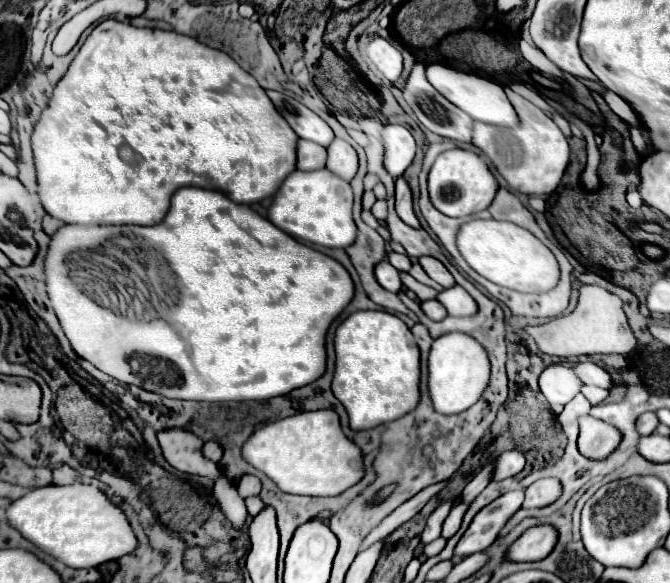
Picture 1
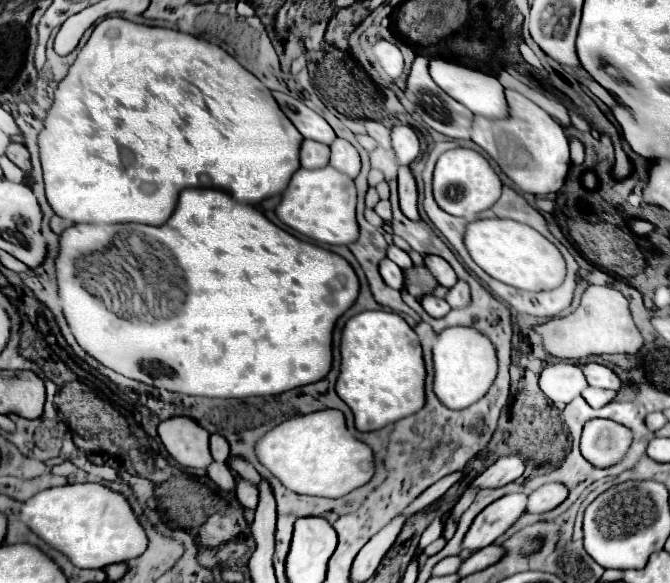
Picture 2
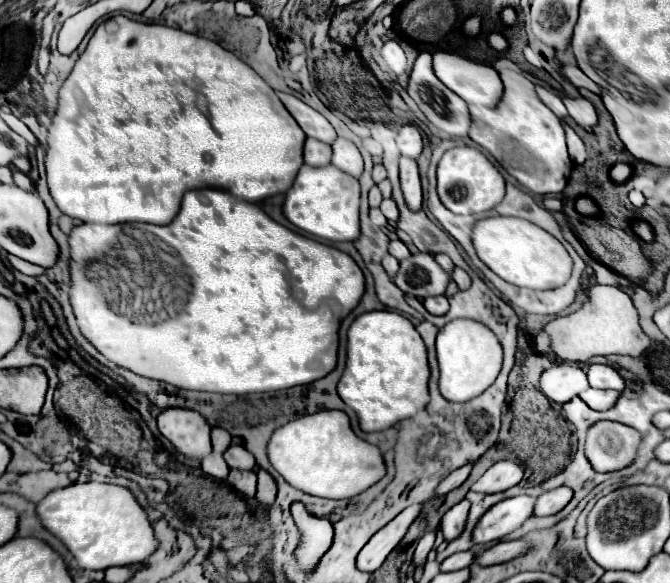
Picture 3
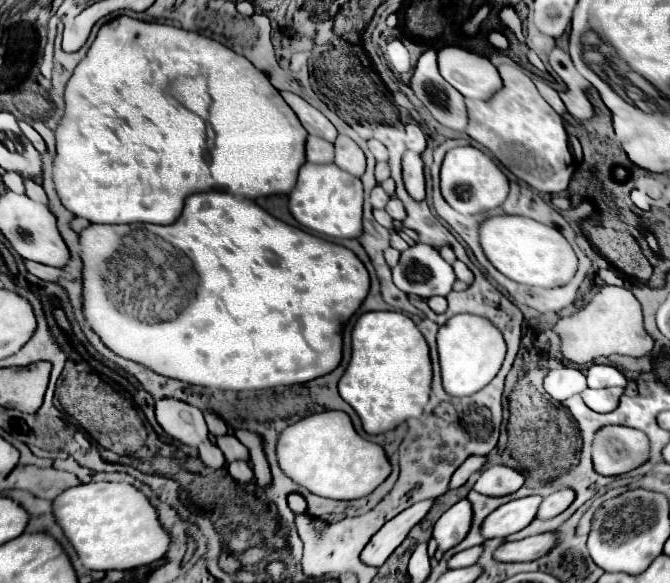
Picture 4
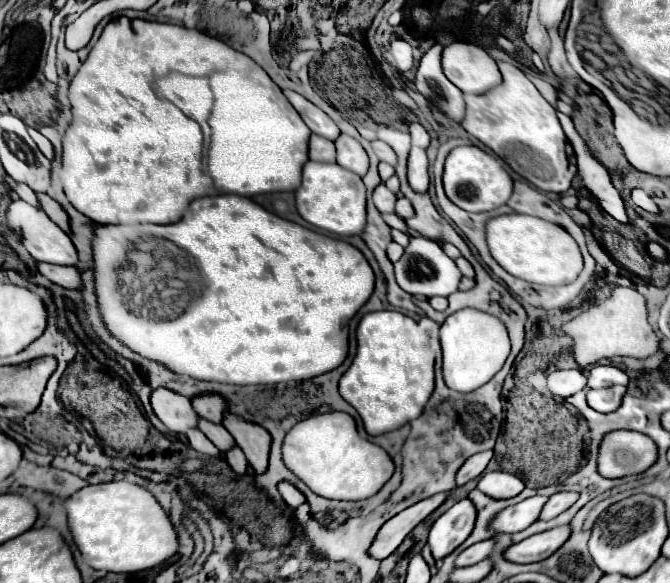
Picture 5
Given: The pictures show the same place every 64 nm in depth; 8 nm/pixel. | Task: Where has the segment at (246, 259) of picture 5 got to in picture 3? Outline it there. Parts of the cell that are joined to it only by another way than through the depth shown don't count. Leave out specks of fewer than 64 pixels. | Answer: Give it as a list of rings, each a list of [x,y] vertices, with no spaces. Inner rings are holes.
[[[216,188],[188,190],[182,198],[180,212],[170,224],[144,224],[144,232],[162,236],[164,244],[176,250],[186,272],[192,272],[192,296],[188,296],[188,304],[176,308],[180,316],[160,320],[160,324],[140,324],[140,320],[128,320],[128,316],[112,312],[108,300],[104,300],[104,292],[100,292],[100,284],[88,280],[88,264],[114,248],[116,226],[80,224],[74,226],[68,236],[72,254],[68,290],[72,312],[82,336],[110,362],[138,376],[166,382],[176,388],[236,396],[310,384],[334,370],[342,316],[348,316],[364,294],[362,270],[348,254],[304,238],[274,222],[256,204]]]

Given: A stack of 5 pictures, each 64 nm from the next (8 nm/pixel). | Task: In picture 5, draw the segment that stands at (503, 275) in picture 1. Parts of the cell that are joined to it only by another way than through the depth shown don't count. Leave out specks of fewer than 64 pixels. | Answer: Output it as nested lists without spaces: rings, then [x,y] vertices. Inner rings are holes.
[[[506,214],[488,220],[486,242],[492,258],[512,276],[544,286],[562,286],[576,280],[582,256],[574,238],[560,226],[524,214]]]

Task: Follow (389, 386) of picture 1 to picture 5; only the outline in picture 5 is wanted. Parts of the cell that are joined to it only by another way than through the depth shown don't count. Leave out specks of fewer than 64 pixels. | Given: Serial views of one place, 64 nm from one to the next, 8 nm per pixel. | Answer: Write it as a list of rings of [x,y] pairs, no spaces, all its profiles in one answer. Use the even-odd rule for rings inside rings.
[[[370,312],[364,314],[356,328],[358,350],[352,360],[352,366],[340,378],[340,394],[342,398],[354,406],[364,422],[364,428],[370,436],[378,436],[384,432],[398,430],[406,422],[418,418],[434,390],[434,354],[430,348],[428,334],[402,312]]]

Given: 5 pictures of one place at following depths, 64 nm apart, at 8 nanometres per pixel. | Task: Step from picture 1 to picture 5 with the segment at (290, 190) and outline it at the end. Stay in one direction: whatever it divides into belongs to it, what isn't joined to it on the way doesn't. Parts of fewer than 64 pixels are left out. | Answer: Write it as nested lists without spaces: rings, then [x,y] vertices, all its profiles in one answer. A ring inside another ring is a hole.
[[[306,162],[302,170],[302,184],[296,190],[296,210],[312,226],[336,236],[362,234],[366,224],[366,188],[362,178],[338,164]]]

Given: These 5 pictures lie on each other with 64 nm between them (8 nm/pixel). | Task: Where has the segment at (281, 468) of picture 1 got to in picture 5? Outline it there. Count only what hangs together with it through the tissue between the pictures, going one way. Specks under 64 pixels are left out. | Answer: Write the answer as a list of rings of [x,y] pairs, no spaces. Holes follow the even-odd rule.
[[[326,412],[298,422],[284,438],[282,460],[312,492],[334,500],[364,500],[374,496],[394,474],[384,448],[364,440],[346,412]]]

